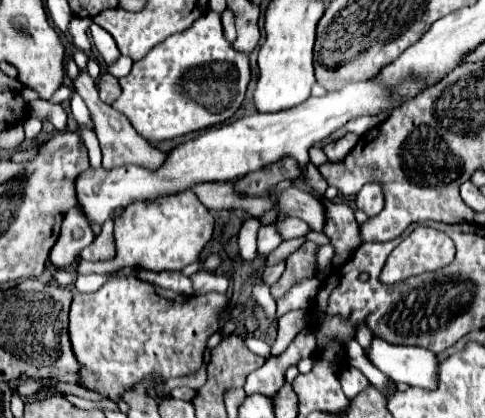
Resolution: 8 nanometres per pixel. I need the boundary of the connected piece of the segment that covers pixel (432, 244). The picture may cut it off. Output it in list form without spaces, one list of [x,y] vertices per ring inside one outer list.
[[[416,227],[388,257],[380,274],[380,281],[388,286],[410,278],[411,275],[418,275],[424,271],[434,271],[444,265],[448,265],[454,259],[454,243],[448,235],[442,231],[430,229],[430,227]]]

